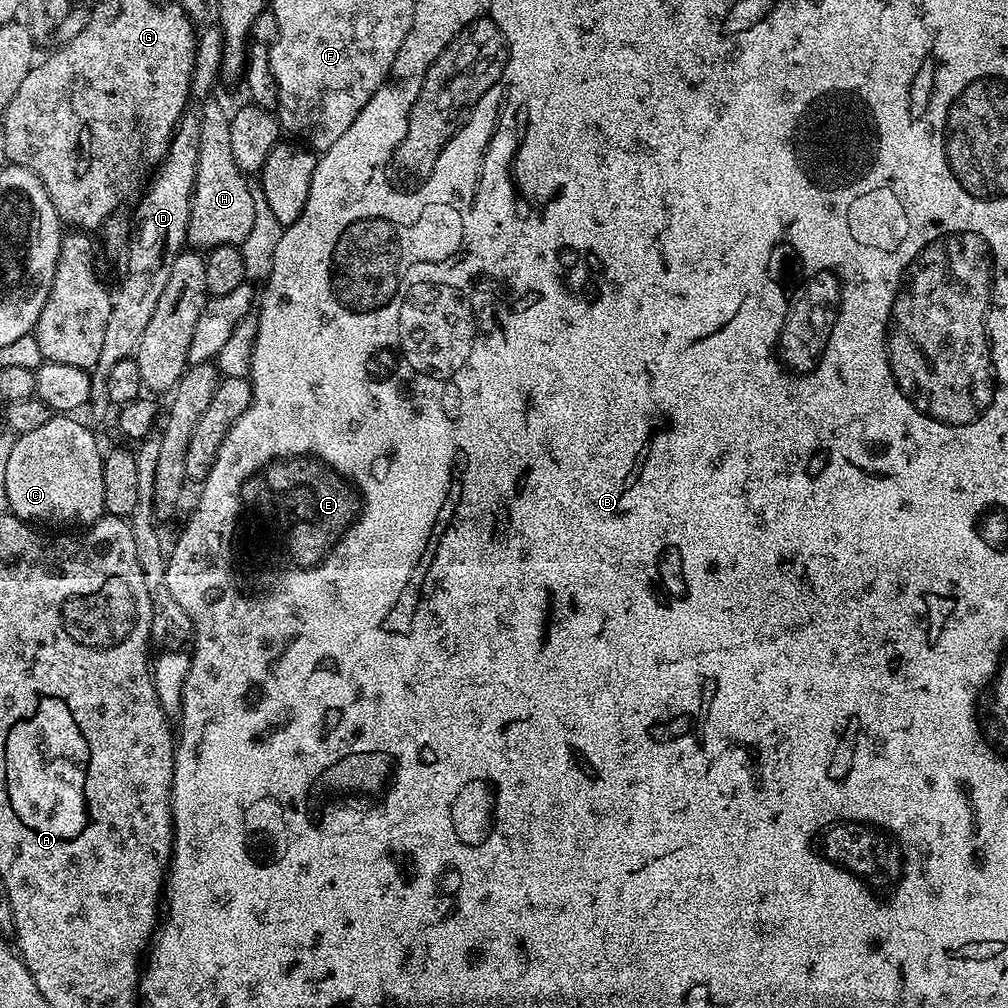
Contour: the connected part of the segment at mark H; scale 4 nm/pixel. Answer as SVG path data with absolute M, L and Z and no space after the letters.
M214 96L205 97L199 105L198 162L186 242L191 249L200 252L219 245L241 245L249 235L255 217L252 188L247 182L249 179L236 163L231 150L231 117L216 99Z

